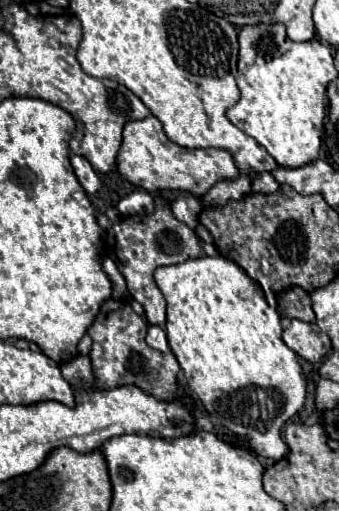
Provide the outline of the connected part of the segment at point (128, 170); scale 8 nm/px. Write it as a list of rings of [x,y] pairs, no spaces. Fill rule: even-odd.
[[[147,116],[145,120],[127,122],[123,128],[123,144],[117,154],[117,170],[125,180],[135,186],[145,188],[147,192],[171,190],[177,194],[189,196],[205,196],[205,192],[223,180],[239,178],[241,170],[235,164],[233,156],[227,150],[217,148],[199,148],[189,150],[177,146],[163,132],[161,122],[155,116]]]

